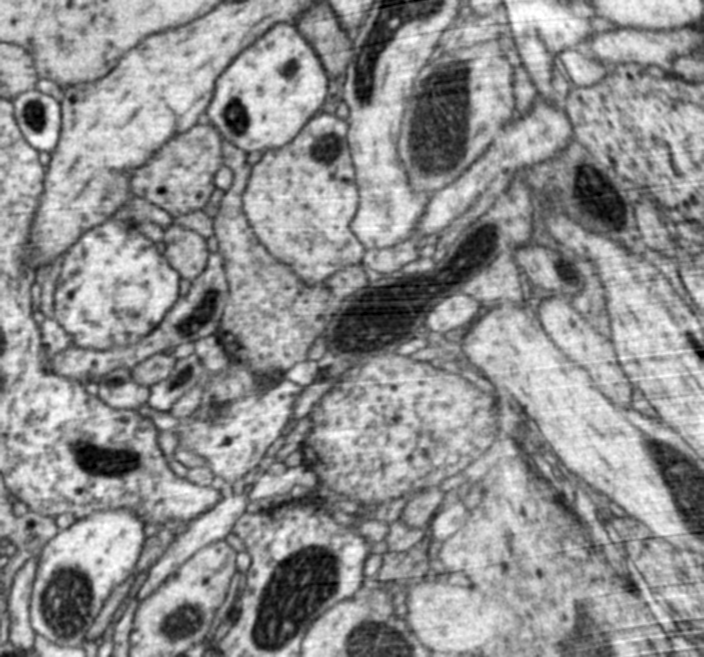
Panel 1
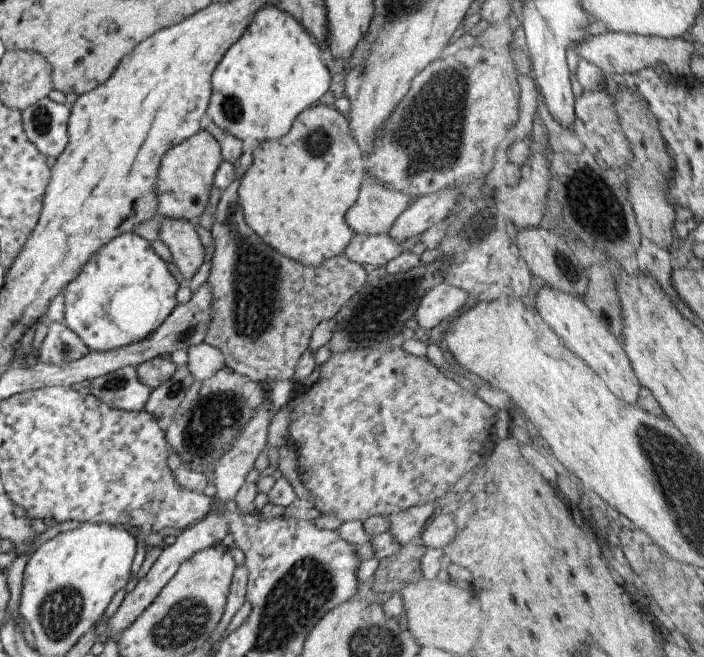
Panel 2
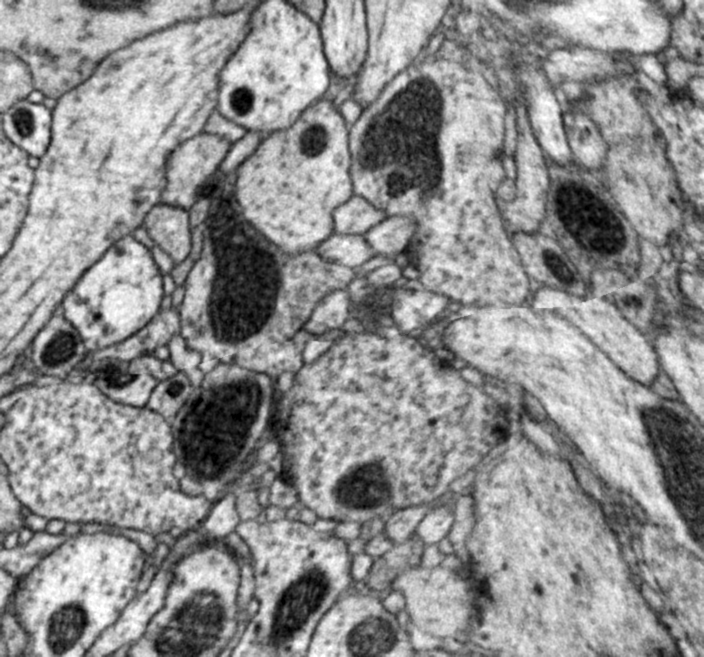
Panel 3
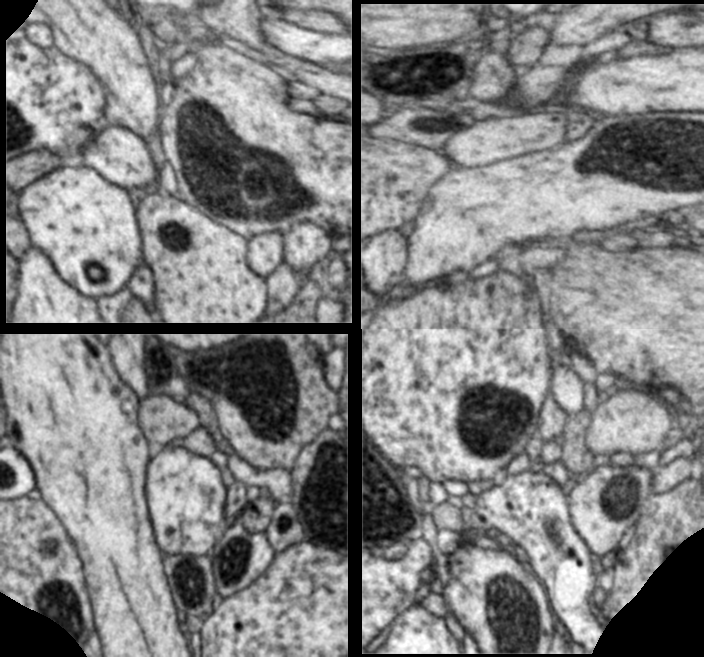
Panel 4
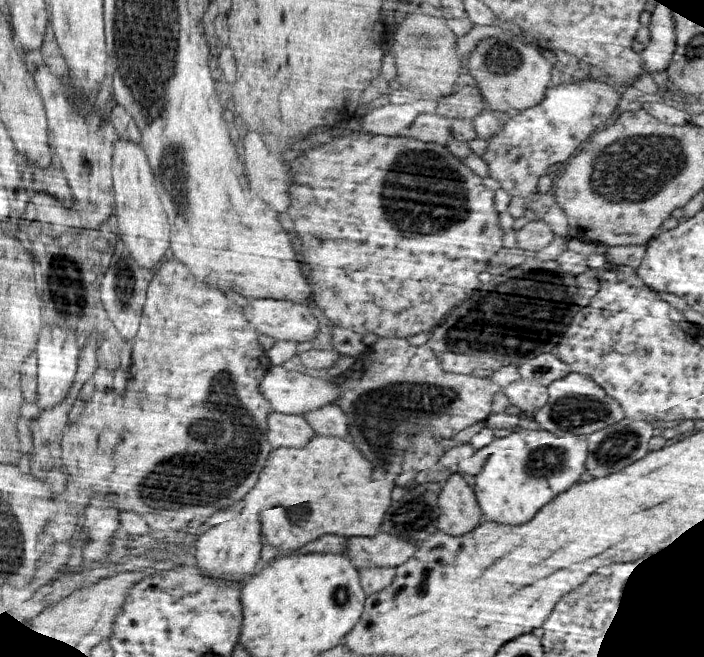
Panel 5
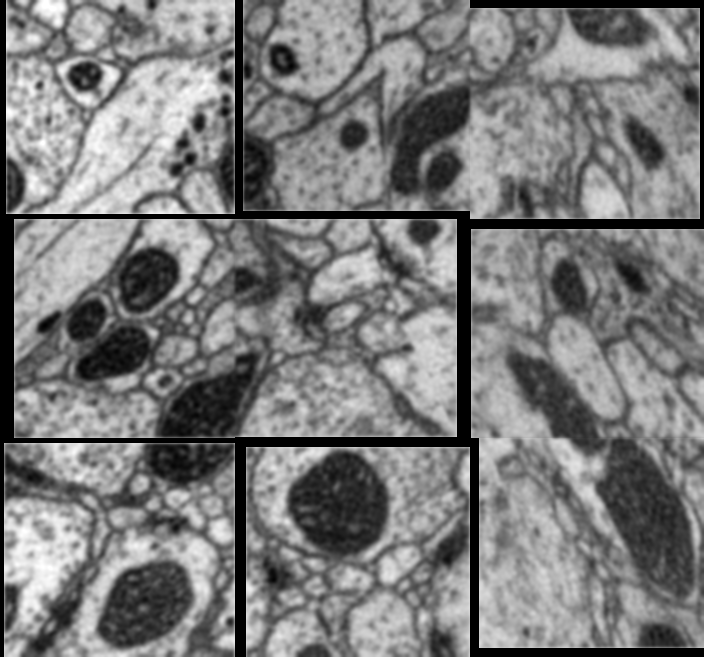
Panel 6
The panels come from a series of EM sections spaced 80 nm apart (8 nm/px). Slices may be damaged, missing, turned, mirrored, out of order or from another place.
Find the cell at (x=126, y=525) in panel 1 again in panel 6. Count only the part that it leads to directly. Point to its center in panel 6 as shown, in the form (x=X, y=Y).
(x=12, y=554)

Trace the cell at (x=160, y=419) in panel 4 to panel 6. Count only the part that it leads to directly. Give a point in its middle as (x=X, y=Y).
(x=198, y=191)

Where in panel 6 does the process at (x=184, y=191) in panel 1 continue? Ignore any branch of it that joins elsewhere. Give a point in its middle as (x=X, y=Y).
(x=279, y=114)

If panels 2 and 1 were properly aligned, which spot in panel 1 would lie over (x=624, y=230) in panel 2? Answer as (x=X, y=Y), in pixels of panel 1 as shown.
(x=628, y=233)

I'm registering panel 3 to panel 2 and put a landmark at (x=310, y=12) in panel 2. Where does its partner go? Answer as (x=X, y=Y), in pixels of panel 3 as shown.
(x=316, y=13)

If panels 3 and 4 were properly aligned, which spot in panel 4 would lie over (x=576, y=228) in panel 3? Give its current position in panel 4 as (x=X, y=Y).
(x=410, y=90)

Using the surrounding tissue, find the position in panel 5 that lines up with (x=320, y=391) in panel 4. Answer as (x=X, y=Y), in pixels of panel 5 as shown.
(x=396, y=351)

